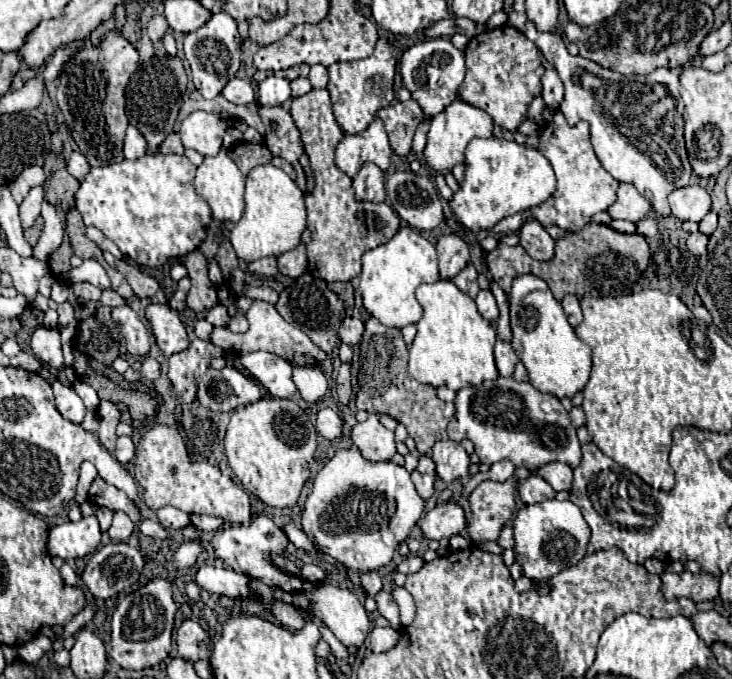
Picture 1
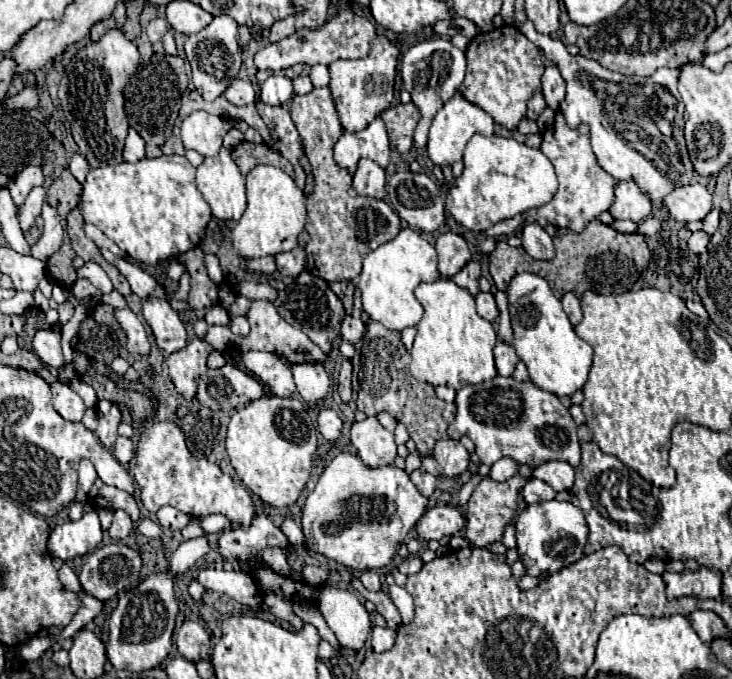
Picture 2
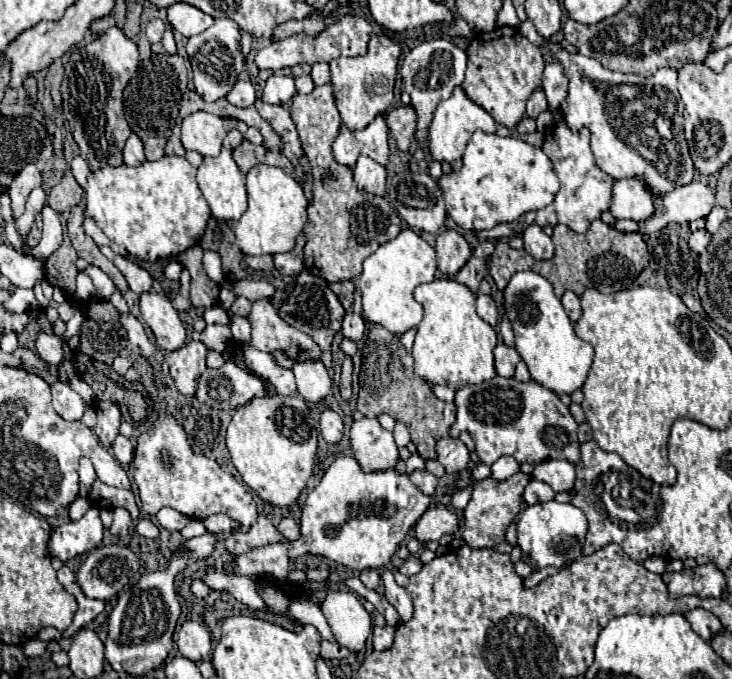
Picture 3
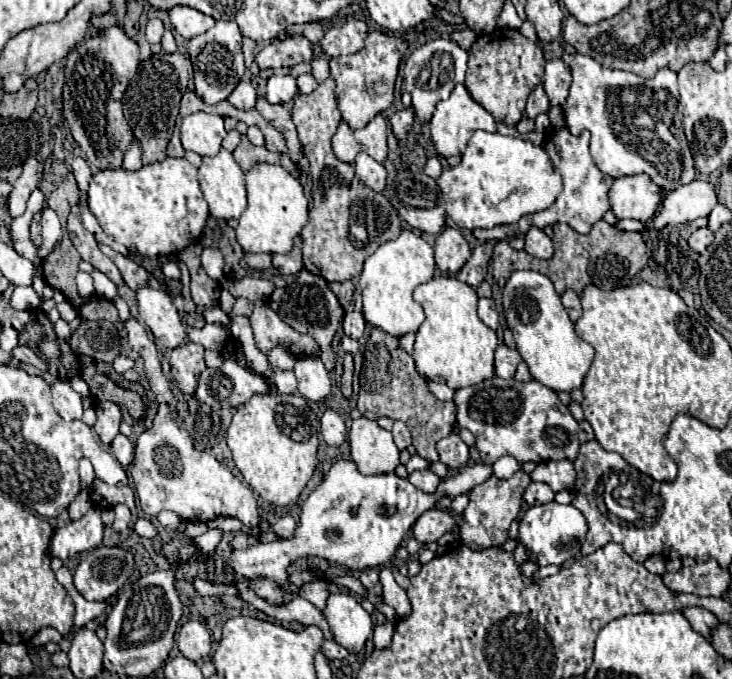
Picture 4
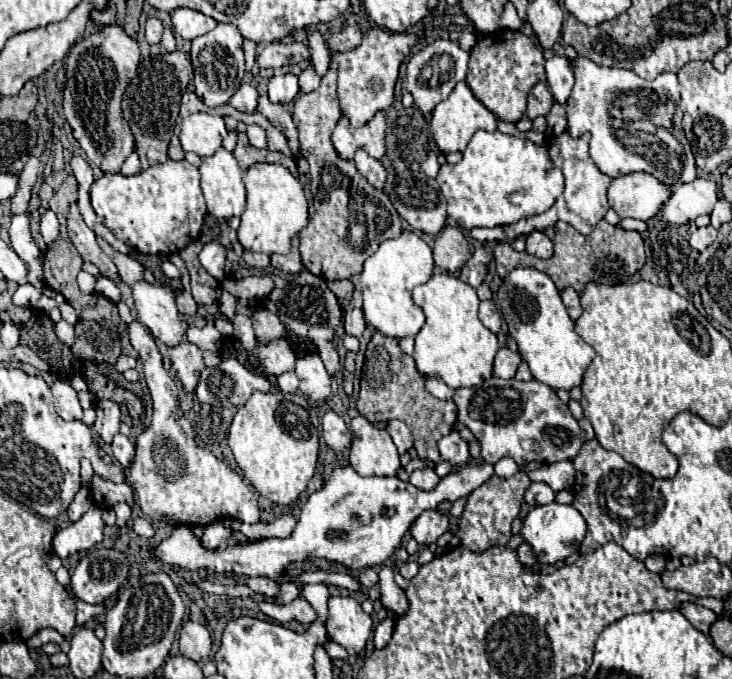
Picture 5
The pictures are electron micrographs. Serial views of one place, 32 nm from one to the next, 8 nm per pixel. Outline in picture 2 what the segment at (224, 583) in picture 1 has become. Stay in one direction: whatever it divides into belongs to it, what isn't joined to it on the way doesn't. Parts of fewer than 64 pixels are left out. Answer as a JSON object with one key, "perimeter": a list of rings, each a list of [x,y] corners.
{"perimeter":[[[206,566],[206,568],[200,568],[196,580],[208,592],[226,594],[226,596],[234,598],[240,604],[246,604],[246,606],[252,606],[252,608],[256,608],[256,606],[262,604],[256,588],[254,588],[254,580],[252,580],[250,574]]]}

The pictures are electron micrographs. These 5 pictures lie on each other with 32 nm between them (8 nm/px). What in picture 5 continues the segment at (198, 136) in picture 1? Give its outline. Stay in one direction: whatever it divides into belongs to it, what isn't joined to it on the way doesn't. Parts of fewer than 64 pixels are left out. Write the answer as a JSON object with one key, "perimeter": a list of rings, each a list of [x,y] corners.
{"perimeter":[[[196,112],[182,120],[180,142],[186,152],[196,152],[198,156],[212,156],[226,136],[224,118]]]}

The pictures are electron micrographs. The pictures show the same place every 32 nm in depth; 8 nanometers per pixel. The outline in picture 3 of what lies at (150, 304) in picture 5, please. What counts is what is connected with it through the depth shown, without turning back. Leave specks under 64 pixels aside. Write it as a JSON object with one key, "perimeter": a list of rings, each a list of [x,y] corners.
{"perimeter":[[[146,292],[140,296],[140,314],[154,332],[156,344],[166,352],[174,352],[186,344],[184,324],[164,294]]]}

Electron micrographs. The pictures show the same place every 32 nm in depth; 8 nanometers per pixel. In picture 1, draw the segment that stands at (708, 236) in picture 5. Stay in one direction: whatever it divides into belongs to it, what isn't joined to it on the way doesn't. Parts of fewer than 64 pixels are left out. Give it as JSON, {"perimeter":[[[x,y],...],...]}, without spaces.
{"perimeter":[[[700,232],[690,234],[688,240],[686,240],[686,248],[688,248],[688,252],[694,254],[696,258],[698,258],[700,254],[706,252],[706,244],[708,244],[708,236],[704,236],[704,234],[700,234]]]}

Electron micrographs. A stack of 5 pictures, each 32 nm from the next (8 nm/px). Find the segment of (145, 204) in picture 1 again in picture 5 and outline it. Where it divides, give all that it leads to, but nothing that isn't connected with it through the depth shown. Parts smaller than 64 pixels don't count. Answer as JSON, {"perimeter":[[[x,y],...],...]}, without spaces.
{"perimeter":[[[166,160],[164,164],[154,164],[148,170],[140,170],[134,176],[124,176],[122,172],[102,174],[92,184],[90,200],[94,212],[104,220],[104,226],[114,236],[120,236],[120,240],[124,240],[128,246],[142,254],[174,254],[186,248],[192,240],[200,236],[208,212],[200,190],[198,168],[188,164],[186,160]]]}

